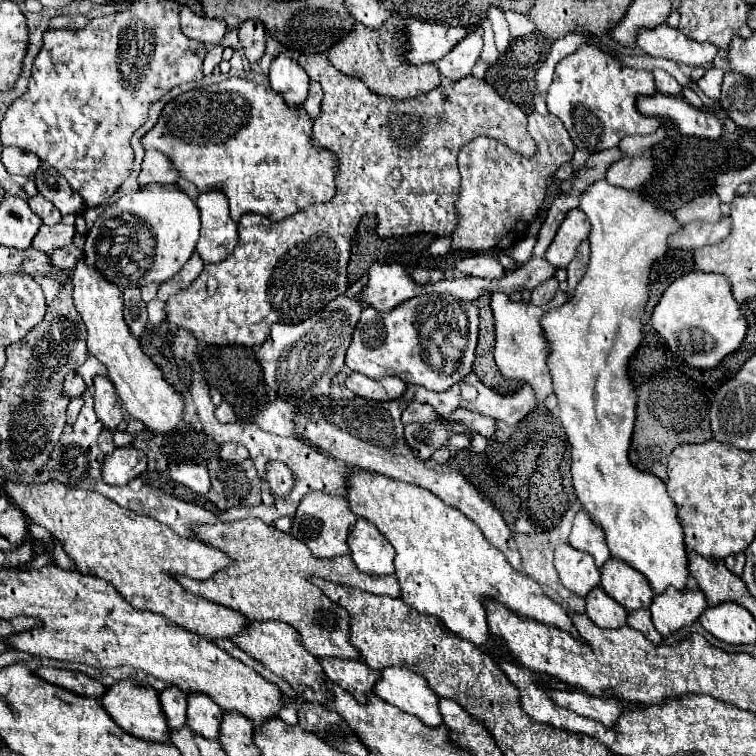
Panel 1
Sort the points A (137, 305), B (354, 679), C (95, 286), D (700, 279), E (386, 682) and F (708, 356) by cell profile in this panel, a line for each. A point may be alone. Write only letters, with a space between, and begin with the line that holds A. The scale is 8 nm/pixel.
A
B
C
D F
E

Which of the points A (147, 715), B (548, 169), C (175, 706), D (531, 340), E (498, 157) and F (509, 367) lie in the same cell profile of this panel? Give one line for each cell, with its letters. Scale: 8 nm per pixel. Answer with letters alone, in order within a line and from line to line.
A
B E
C
D F

